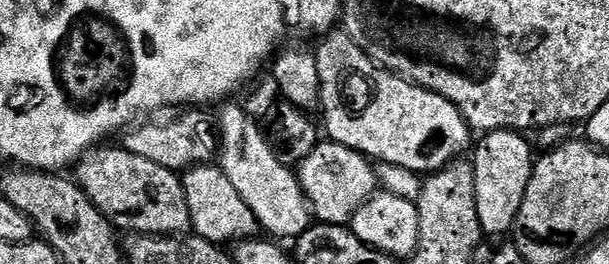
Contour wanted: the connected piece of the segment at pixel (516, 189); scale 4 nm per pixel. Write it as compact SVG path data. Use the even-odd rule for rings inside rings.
M491 130L479 144L475 152L475 193L477 194L477 218L483 227L484 237L503 238L512 231L525 198L525 186L533 167L533 155L527 145L528 137L514 130Z

